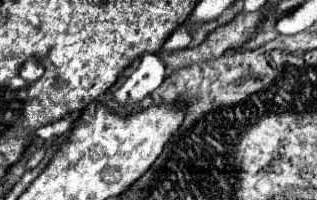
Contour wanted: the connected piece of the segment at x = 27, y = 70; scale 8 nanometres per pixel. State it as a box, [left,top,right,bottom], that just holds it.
[19,57,43,85]

